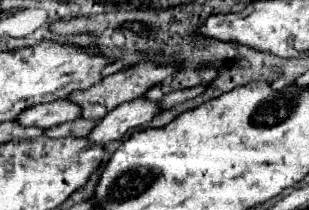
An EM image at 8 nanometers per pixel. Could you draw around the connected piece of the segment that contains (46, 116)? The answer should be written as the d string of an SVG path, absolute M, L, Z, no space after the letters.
M56 100L48 104L36 104L20 112L16 122L20 126L36 126L36 128L52 128L64 122L72 122L80 118L80 106L72 106L70 100Z

